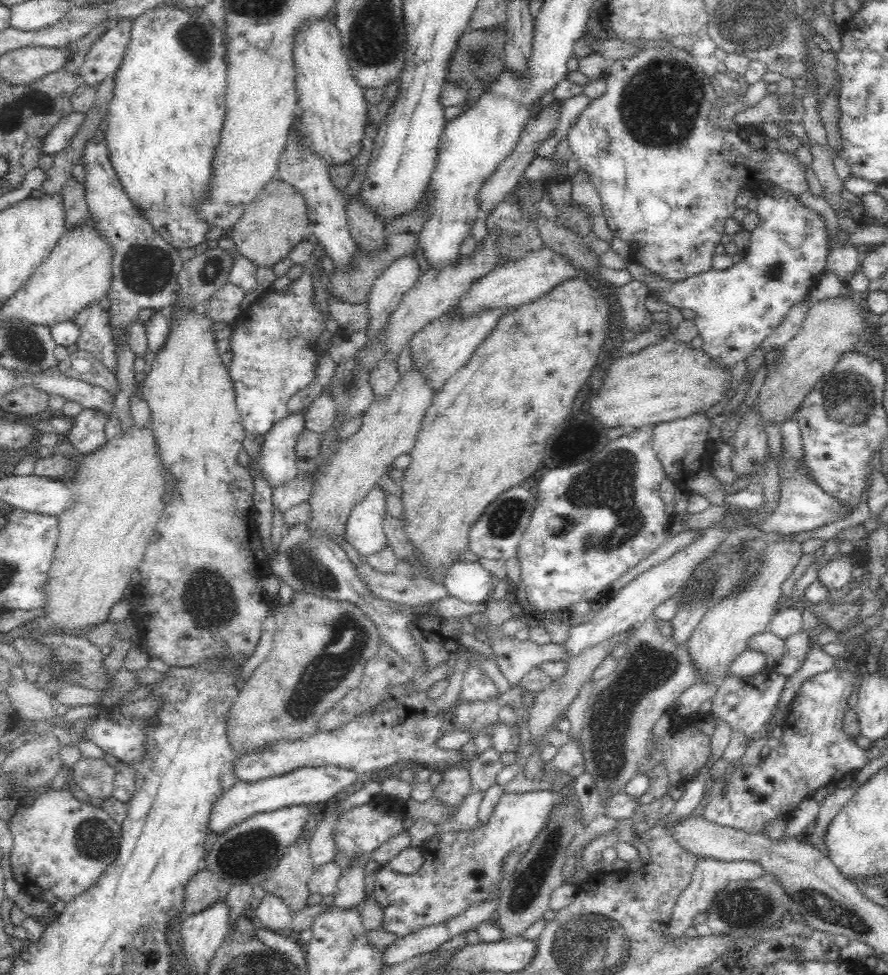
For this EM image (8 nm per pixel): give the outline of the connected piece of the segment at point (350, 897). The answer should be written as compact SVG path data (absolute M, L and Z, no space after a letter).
M356 854L349 858L349 864L346 868L341 869L340 878L336 882L336 890L334 890L334 903L340 908L354 908L362 903L362 898L366 890L365 866L368 861L372 860L368 854Z

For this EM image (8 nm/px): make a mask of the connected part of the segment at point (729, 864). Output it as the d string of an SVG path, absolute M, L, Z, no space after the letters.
M702 856L701 859L697 859L690 884L686 887L686 890L682 891L678 900L675 901L667 934L669 934L671 938L674 938L674 936L675 938L682 936L684 930L693 925L692 918L699 912L707 911L708 908L710 908L712 901L715 899L715 894L718 891L724 890L724 887L728 886L729 882L738 882L738 880L756 880L764 875L765 870L762 868L762 865L752 864L748 861L726 861L708 858L707 856Z

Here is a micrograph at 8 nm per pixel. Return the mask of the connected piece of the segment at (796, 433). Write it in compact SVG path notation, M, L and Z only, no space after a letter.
M792 412L780 427L782 450L777 461L777 473L781 482L781 497L774 513L769 514L767 521L759 524L764 532L778 532L778 534L796 534L820 528L824 524L842 519L842 505L838 499L832 499L816 482L810 480L802 468L803 444L800 427L797 421L797 412Z

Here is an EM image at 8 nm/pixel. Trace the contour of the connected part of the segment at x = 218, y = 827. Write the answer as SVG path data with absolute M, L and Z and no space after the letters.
M305 766L278 776L262 778L256 782L238 781L227 790L211 808L209 816L209 832L219 836L235 828L250 816L261 812L272 812L280 808L294 805L319 805L341 796L344 790L358 780L359 773L342 769L338 766L313 767Z

